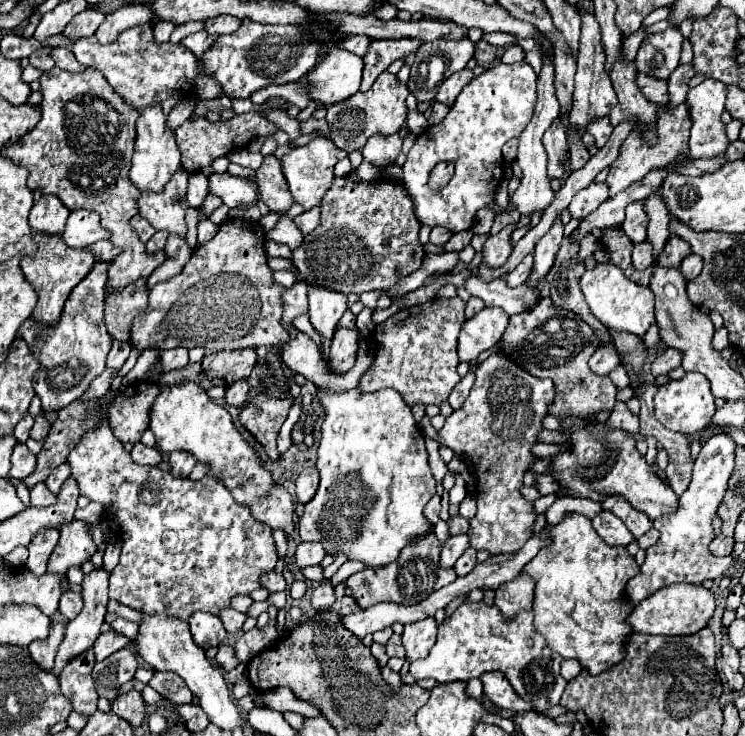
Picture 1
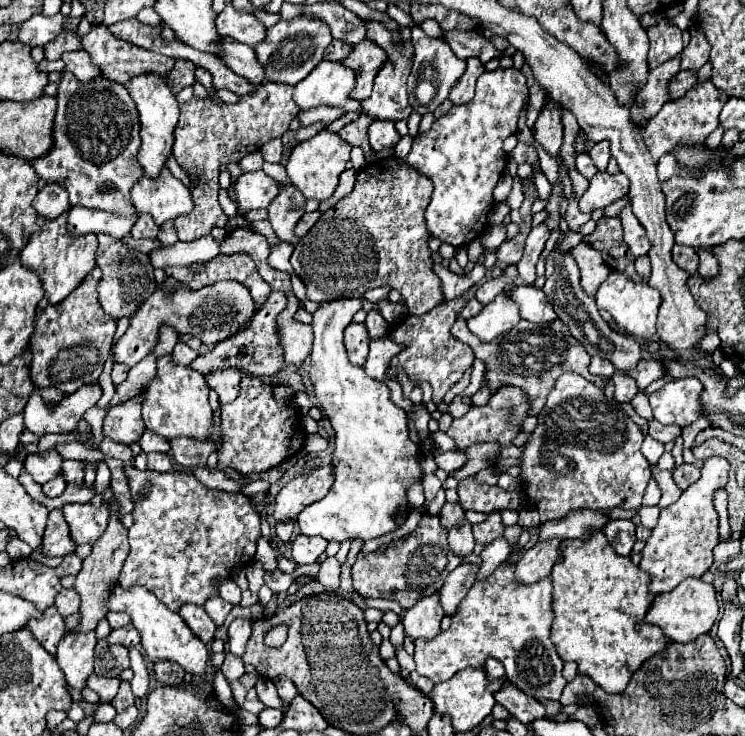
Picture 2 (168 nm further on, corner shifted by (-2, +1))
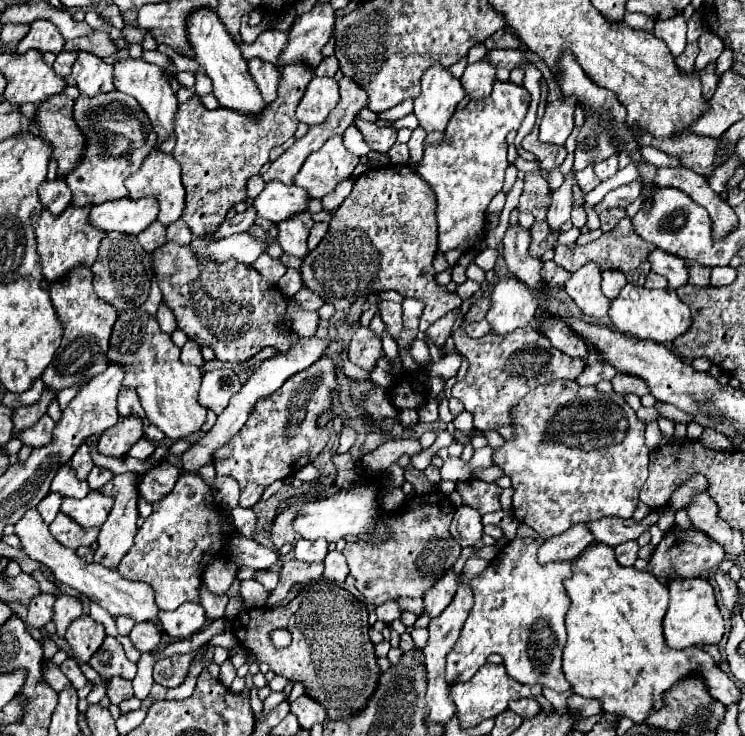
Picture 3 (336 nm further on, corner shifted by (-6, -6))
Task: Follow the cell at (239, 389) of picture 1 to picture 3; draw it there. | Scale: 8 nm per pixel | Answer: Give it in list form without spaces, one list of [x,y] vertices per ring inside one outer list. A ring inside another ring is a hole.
[[[230,368],[206,372],[202,376],[202,386],[200,386],[200,404],[214,410],[216,414],[222,414],[230,398],[236,396],[240,388],[242,388],[240,376]]]

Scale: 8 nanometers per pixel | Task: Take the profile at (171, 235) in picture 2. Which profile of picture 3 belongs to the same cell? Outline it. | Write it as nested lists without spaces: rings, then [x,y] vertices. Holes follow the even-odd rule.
[[[176,220],[174,224],[170,224],[170,226],[166,228],[166,232],[168,232],[168,240],[170,240],[170,242],[176,242],[176,244],[180,244],[180,246],[188,246],[190,240],[192,240],[190,228],[188,228],[182,220]]]

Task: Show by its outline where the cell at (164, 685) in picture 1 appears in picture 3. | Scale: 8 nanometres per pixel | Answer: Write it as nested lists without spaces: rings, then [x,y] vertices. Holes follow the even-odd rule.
[[[194,652],[192,654],[174,654],[170,658],[162,658],[154,664],[154,682],[168,686],[176,684],[180,686],[188,674],[188,668],[192,664]]]

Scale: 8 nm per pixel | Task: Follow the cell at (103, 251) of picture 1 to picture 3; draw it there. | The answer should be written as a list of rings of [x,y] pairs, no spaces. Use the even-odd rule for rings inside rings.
[[[174,242],[152,252],[152,262],[164,304],[172,308],[178,328],[198,344],[210,346],[218,360],[242,362],[266,346],[274,346],[280,352],[290,348],[290,336],[276,328],[286,312],[286,300],[280,290],[268,290],[252,266],[234,260],[224,264],[198,262],[190,246],[178,246]]]

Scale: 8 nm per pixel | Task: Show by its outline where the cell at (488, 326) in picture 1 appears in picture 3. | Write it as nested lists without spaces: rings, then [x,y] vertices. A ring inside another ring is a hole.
[[[502,278],[494,286],[490,300],[492,308],[488,310],[486,320],[498,336],[506,336],[516,328],[532,324],[538,310],[538,302],[528,286],[516,278]]]

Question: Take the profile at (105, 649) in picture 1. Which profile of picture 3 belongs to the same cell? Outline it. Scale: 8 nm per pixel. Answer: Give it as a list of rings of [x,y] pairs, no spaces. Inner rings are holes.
[[[136,624],[130,632],[130,640],[136,650],[152,652],[160,644],[160,632],[152,624]]]

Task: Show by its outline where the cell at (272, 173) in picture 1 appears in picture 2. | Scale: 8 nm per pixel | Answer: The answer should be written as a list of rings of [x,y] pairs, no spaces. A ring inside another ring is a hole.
[[[282,185],[280,197],[276,197],[276,201],[272,201],[272,205],[268,207],[268,219],[280,241],[290,245],[298,243],[294,227],[304,215],[304,201],[304,195],[296,187]]]

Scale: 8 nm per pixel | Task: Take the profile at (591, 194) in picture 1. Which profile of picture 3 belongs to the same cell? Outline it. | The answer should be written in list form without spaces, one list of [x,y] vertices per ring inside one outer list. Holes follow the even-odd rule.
[[[634,180],[632,184],[624,184],[612,192],[608,192],[602,202],[598,202],[594,206],[594,212],[600,214],[608,208],[626,208],[632,200],[636,200],[640,196],[640,180]]]

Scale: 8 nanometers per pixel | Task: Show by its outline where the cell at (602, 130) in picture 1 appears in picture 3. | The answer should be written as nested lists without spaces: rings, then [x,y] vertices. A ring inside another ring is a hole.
[[[610,156],[608,160],[602,160],[600,164],[594,166],[594,172],[600,180],[606,180],[606,178],[614,176],[616,170],[618,170],[618,156]]]

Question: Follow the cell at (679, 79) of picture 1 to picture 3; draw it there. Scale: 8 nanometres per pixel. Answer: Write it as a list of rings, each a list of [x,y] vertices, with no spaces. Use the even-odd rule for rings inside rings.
[[[706,30],[700,38],[698,38],[698,46],[700,46],[700,54],[696,58],[696,72],[702,70],[706,64],[716,62],[716,58],[722,54],[724,44],[722,40],[718,40],[718,36],[710,30]]]

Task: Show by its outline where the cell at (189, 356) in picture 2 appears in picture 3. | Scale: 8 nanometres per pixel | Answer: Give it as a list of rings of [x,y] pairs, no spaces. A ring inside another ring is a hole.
[[[188,340],[182,348],[182,362],[184,364],[194,364],[194,366],[202,366],[204,364],[204,358],[200,354],[200,348],[194,340]]]

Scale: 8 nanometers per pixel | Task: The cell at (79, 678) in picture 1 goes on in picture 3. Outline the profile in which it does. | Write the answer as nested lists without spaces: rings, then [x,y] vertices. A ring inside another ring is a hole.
[[[90,616],[76,618],[66,630],[66,642],[72,648],[72,656],[76,662],[88,662],[104,642],[104,638],[104,626],[94,622]]]

